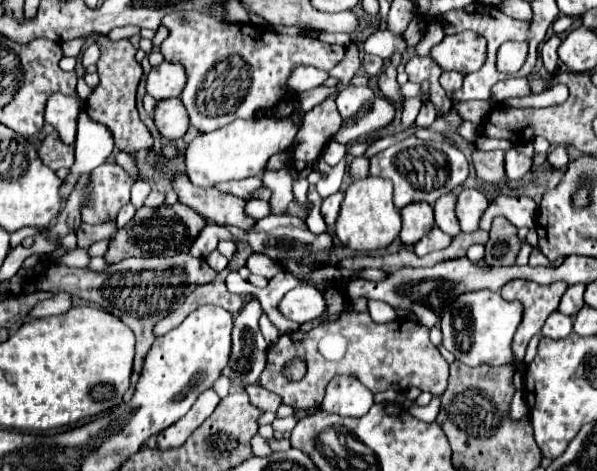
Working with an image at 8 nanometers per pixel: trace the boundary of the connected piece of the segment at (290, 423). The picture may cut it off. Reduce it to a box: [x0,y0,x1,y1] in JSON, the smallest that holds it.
[271,415,297,435]

